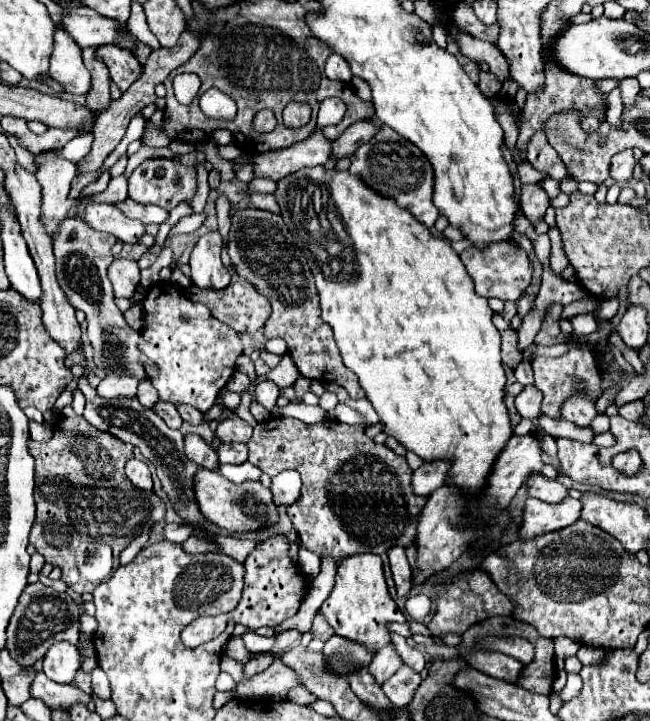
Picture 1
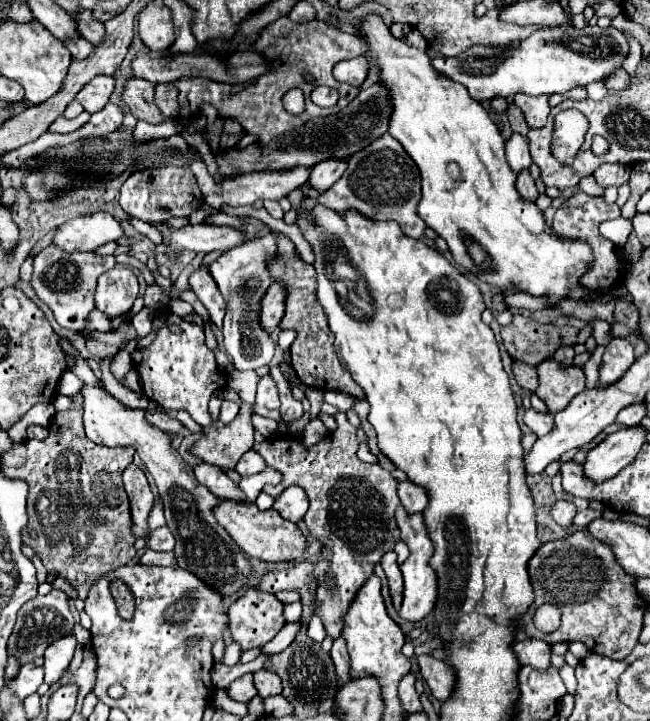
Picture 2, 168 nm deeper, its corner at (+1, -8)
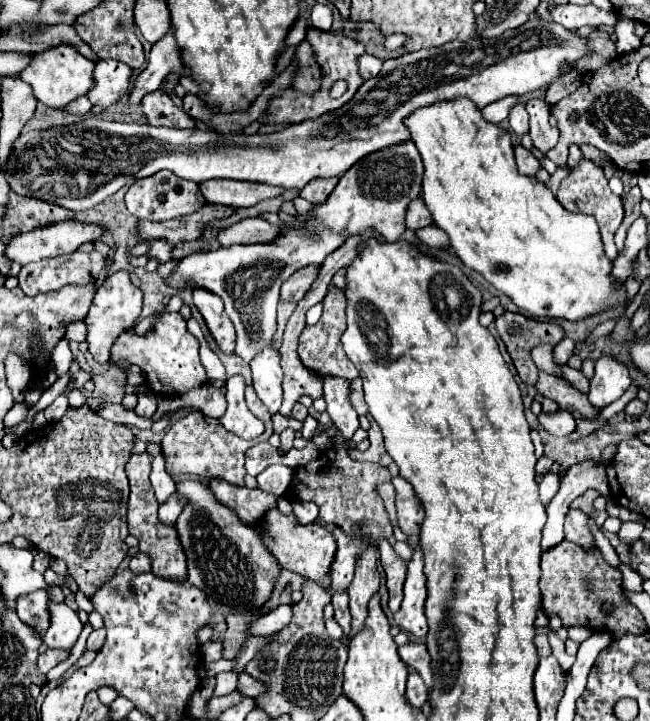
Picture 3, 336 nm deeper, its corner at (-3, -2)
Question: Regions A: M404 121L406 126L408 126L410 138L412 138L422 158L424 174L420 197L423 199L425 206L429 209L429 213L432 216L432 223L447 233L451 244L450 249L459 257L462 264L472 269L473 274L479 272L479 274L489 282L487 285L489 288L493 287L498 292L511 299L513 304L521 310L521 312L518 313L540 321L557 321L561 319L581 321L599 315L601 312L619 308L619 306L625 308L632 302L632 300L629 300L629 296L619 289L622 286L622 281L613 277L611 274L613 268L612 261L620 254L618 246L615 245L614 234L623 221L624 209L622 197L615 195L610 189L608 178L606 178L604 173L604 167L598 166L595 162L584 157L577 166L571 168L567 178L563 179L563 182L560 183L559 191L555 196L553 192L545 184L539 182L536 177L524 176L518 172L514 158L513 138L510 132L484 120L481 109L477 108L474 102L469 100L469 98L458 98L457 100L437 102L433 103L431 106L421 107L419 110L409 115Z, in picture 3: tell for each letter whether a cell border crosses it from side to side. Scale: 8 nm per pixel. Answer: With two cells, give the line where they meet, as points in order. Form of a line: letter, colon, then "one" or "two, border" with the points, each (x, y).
A: two, border (556, 196), (555, 198), (567, 210), (587, 213), (596, 222), (604, 253), (611, 261)

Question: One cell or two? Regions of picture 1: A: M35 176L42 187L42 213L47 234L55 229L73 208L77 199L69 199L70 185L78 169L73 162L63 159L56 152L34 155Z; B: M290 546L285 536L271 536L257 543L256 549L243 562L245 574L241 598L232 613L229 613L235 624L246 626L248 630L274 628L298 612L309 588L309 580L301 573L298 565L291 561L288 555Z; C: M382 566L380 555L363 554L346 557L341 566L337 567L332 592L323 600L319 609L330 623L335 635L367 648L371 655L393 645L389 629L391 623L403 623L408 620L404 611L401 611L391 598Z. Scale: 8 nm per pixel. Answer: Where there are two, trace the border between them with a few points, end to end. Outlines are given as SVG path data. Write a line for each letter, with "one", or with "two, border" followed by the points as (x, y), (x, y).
A: one
B: one
C: one

